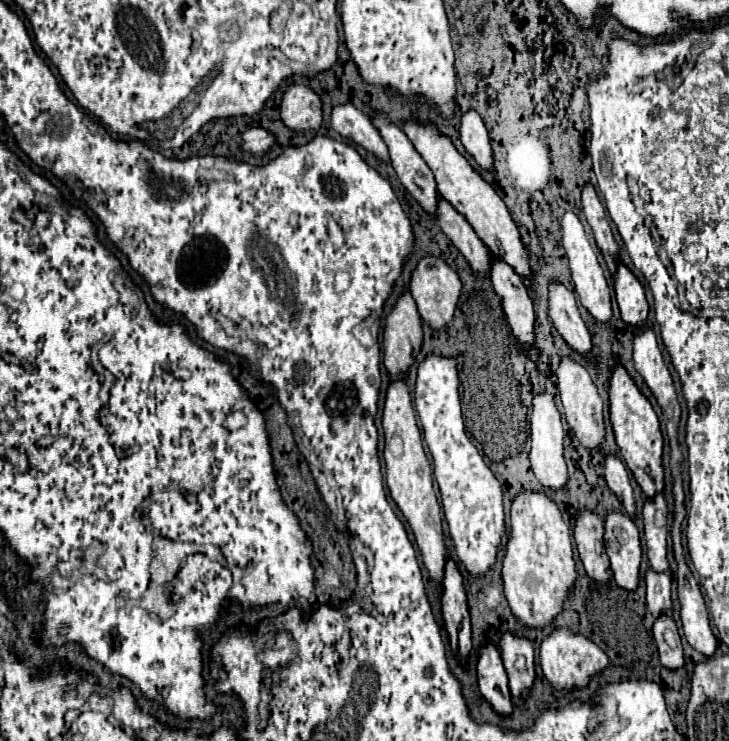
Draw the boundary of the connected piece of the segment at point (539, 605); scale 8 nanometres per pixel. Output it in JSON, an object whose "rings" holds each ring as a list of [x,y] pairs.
{"rings":[[[520,493],[512,501],[510,511],[510,525],[512,525],[512,537],[506,543],[506,551],[502,557],[502,579],[504,579],[504,595],[508,591],[508,605],[518,619],[522,627],[528,629],[544,629],[548,623],[552,623],[564,609],[564,601],[570,597],[570,593],[576,587],[576,563],[572,557],[572,539],[570,539],[570,527],[562,519],[558,505],[544,493]]]}

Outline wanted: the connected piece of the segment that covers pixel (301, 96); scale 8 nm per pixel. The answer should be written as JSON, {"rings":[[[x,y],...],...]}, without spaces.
{"rings":[[[292,85],[280,105],[282,121],[292,131],[318,131],[322,125],[322,101],[306,85]]]}

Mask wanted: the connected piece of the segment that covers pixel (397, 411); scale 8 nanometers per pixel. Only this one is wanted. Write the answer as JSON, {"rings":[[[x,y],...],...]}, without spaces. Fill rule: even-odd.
{"rings":[[[404,381],[390,383],[382,413],[382,427],[386,437],[384,447],[384,461],[386,461],[386,483],[390,489],[392,499],[396,501],[398,509],[406,517],[416,545],[422,553],[422,563],[436,583],[438,591],[442,593],[442,579],[444,579],[444,563],[446,563],[446,547],[444,547],[444,531],[442,531],[442,519],[440,519],[440,505],[432,489],[432,467],[426,459],[424,447],[422,447],[422,435],[416,425],[416,411],[410,401],[408,389]]]}

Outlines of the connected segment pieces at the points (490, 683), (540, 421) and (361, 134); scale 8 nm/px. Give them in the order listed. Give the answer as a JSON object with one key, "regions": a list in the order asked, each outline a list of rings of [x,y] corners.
{"regions":[[[[490,643],[480,649],[478,655],[478,685],[484,699],[500,717],[512,715],[512,695],[508,689],[508,675],[502,665],[502,657]]],[[[540,393],[534,397],[532,413],[530,413],[530,463],[536,479],[542,487],[548,487],[552,491],[564,491],[568,485],[568,467],[564,459],[564,427],[560,419],[560,411],[554,405],[554,399],[550,393]]],[[[338,105],[332,111],[332,129],[340,133],[344,139],[350,139],[352,143],[364,147],[366,151],[374,153],[382,161],[390,163],[388,147],[380,133],[376,131],[372,119],[358,111],[354,105]]]]}

